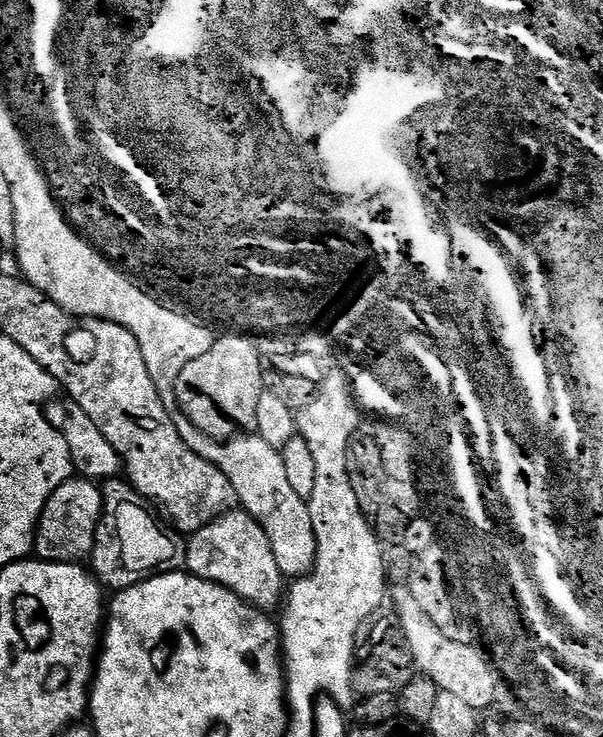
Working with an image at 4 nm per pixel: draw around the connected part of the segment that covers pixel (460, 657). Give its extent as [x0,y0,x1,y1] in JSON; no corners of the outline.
[390,586,502,710]

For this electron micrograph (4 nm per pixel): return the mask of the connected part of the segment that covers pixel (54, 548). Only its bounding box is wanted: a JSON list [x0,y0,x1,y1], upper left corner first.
[34,478,104,562]

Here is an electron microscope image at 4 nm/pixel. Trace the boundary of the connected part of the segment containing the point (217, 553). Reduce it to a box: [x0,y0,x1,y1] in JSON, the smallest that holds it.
[182,510,286,610]

